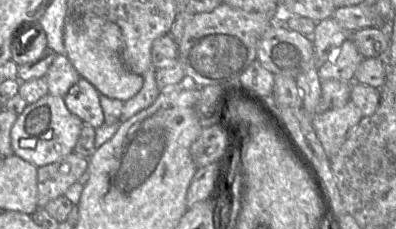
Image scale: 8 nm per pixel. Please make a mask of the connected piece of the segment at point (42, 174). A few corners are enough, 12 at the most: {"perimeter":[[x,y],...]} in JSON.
{"perimeter":[[74,152],[37,169],[38,207],[65,194],[88,169]]}

